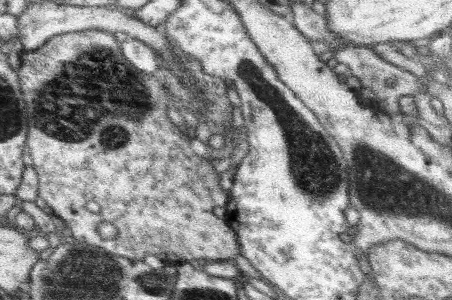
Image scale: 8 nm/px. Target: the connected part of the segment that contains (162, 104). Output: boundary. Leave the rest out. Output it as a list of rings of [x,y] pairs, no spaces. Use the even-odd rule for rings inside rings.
[[[83,30],[65,32],[49,38],[36,50],[24,50],[21,55],[20,68],[18,68],[18,81],[20,91],[26,104],[28,120],[28,134],[26,148],[32,158],[32,164],[38,177],[38,196],[52,209],[54,215],[64,221],[64,225],[70,230],[70,234],[77,242],[86,243],[106,249],[108,253],[124,256],[130,260],[143,260],[148,254],[154,254],[166,265],[172,265],[182,261],[198,260],[199,258],[211,261],[227,261],[240,255],[239,242],[234,230],[225,222],[213,214],[216,207],[225,207],[229,201],[229,195],[220,188],[220,176],[216,174],[214,162],[197,156],[190,146],[191,139],[185,137],[167,116],[167,103],[170,96],[162,88],[162,84],[154,76],[146,76],[138,72],[135,66],[124,60],[120,43],[113,33],[103,30]],[[87,202],[96,202],[100,206],[100,212],[93,214],[86,209]],[[109,222],[116,227],[118,233],[114,238],[102,238],[98,233],[98,224]]]

